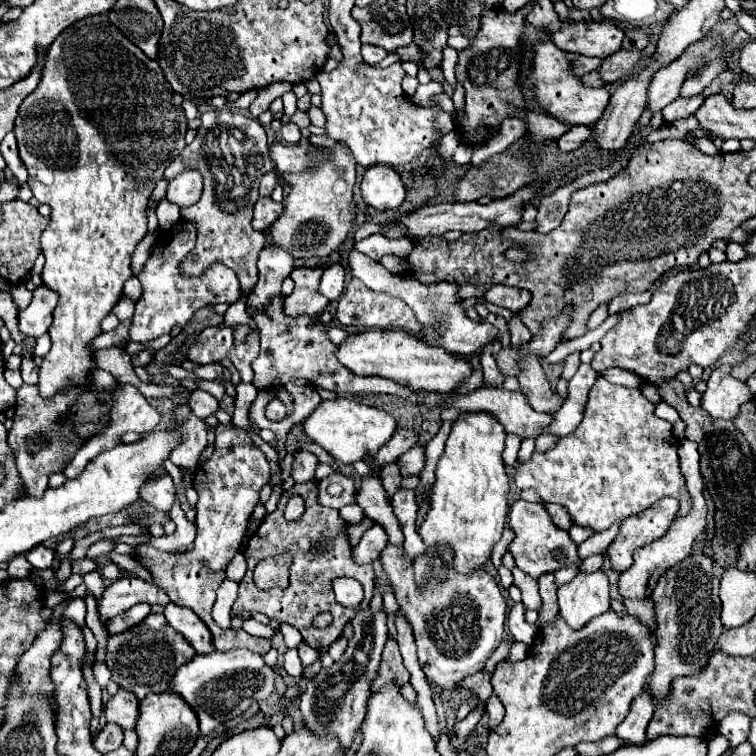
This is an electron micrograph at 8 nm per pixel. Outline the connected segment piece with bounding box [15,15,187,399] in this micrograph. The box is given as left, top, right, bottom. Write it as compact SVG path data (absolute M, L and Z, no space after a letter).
M97 15L97 17L89 17L89 19L81 19L81 21L73 23L49 45L47 63L43 67L43 79L41 79L37 91L33 91L33 95L29 95L29 99L25 99L25 103L21 103L21 107L19 107L19 115L17 115L17 123L15 123L15 137L19 143L21 161L25 163L27 171L29 171L27 183L33 191L33 197L51 207L51 221L49 221L47 229L41 233L41 253L45 255L45 267L41 273L41 279L43 279L45 287L59 293L59 301L57 301L55 315L53 315L53 325L49 327L49 335L51 335L53 345L51 345L51 351L43 357L43 363L39 369L39 383L37 383L39 393L45 399L51 399L57 393L67 391L69 387L91 389L91 371L97 369L97 363L93 361L91 343L95 337L99 337L103 333L101 331L103 317L107 317L111 313L111 309L115 307L115 303L123 297L123 285L133 275L131 255L133 255L137 243L147 235L145 207L147 207L149 195L155 187L153 181L161 179L165 165L169 165L177 157L177 153L181 153L185 149L183 137L187 133L187 119L181 109L181 103L183 103L183 97L179 93L173 93L159 63L155 59L149 59L147 55L141 55L141 51L137 51L137 47L133 47L133 43L129 43L129 39L125 39L121 35L121 31L117 31L105 15Z

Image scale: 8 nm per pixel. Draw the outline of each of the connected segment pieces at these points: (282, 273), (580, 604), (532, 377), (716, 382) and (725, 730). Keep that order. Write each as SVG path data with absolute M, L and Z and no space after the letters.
M269 247L269 251L261 251L257 269L259 269L259 283L255 285L253 293L247 299L247 309L253 313L265 311L275 295L281 293L281 283L293 271L293 257L281 247Z
M597 571L591 575L577 573L573 581L557 589L559 613L571 629L585 627L593 617L609 611L609 579Z
M523 359L521 375L517 379L521 383L521 391L527 395L529 403L535 411L555 413L561 409L563 397L555 389L551 389L537 359Z
M721 365L715 369L707 381L707 391L701 397L701 407L713 419L735 419L741 403L751 399L749 387L731 377L731 365Z
M731 711L729 715L725 715L725 719L721 719L719 733L731 741L731 749L733 749L735 745L739 745L747 739L749 723L751 723L749 715L739 713L739 711Z

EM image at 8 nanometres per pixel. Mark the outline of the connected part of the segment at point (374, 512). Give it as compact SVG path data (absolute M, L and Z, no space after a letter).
M367 455L367 457L363 457L363 461L371 467L371 473L363 477L361 487L357 489L357 505L365 511L365 517L383 525L383 529L387 531L389 541L393 545L401 545L403 543L403 533L401 533L397 517L393 515L389 497L387 497L387 493L381 485L379 469L375 465L375 457Z

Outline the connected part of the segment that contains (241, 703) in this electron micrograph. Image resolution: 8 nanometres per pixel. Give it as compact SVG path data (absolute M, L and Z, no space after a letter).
M233 649L233 651L227 651L227 653L213 651L213 653L207 653L207 655L195 655L189 663L181 665L177 669L175 677L171 679L171 689L169 691L177 693L179 697L183 697L189 703L189 707L195 711L195 715L199 719L201 735L207 735L219 723L241 717L253 701L263 701L265 697L269 697L269 693L273 691L273 669L263 663L261 655L257 655L249 649Z

